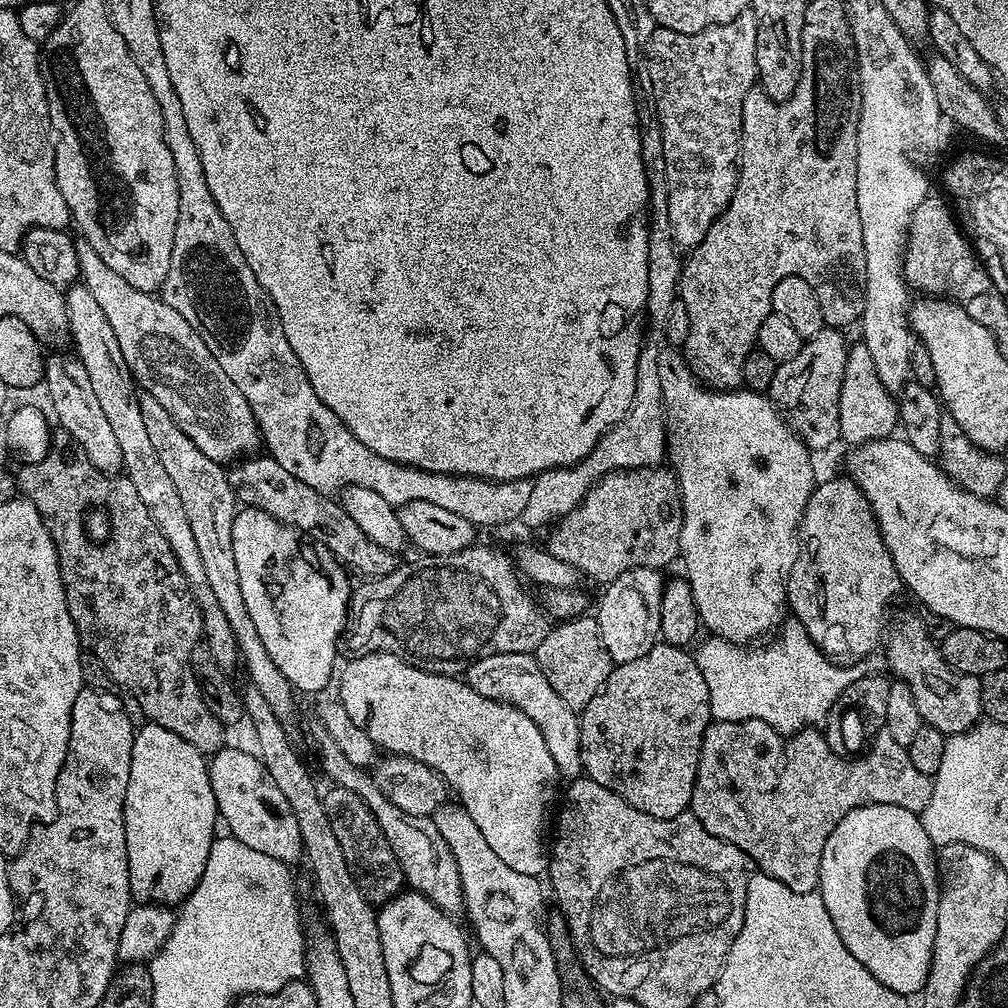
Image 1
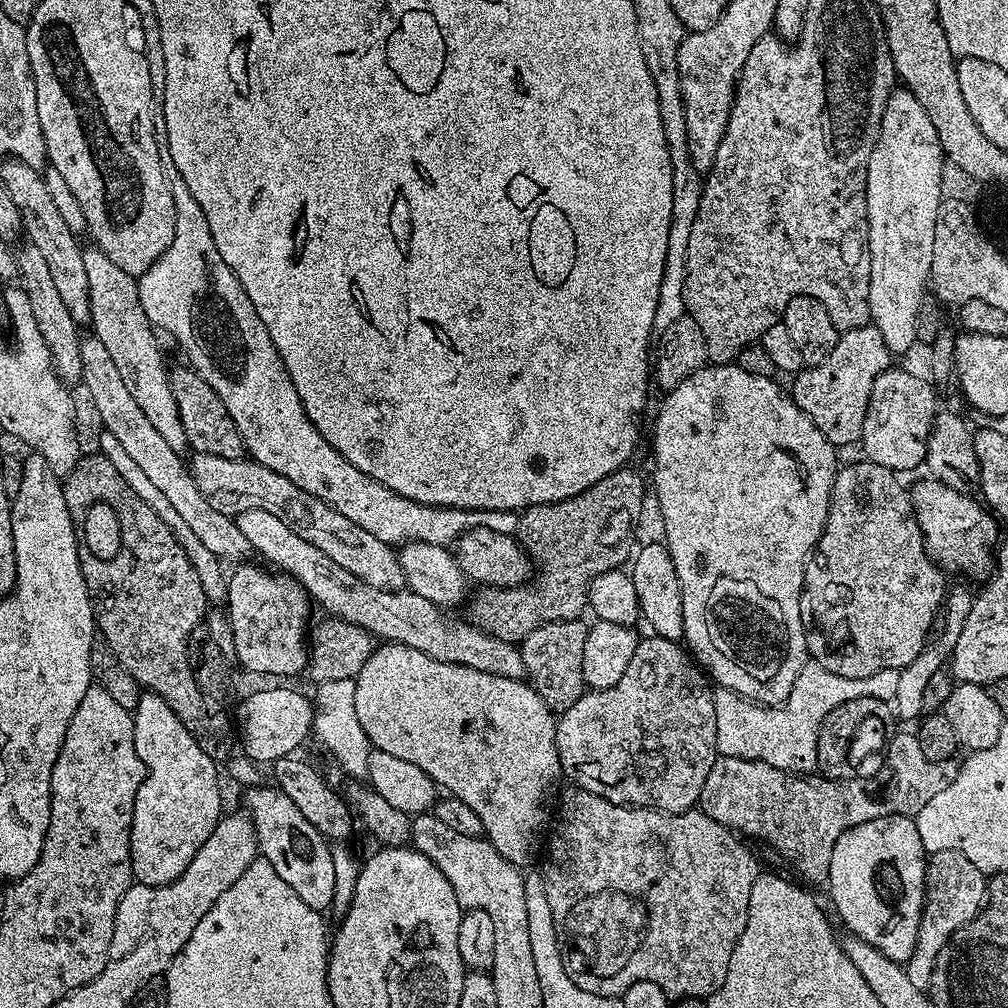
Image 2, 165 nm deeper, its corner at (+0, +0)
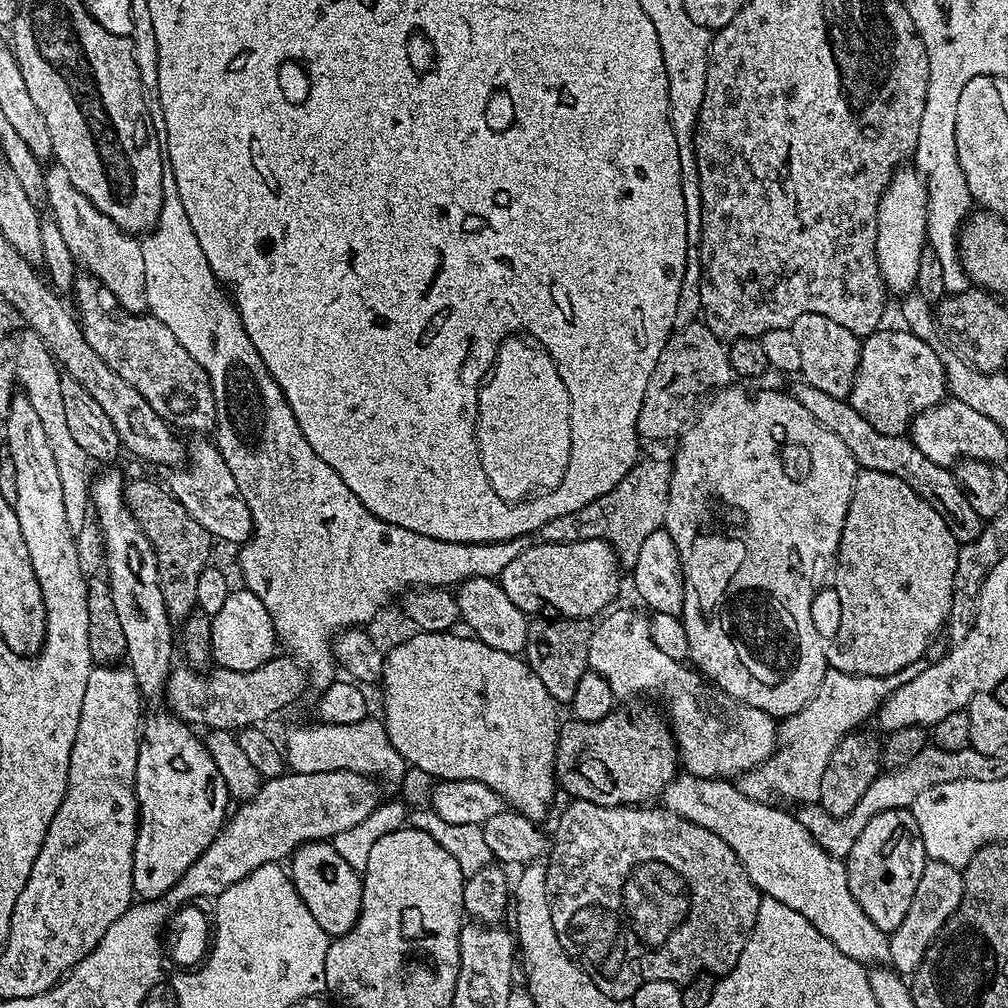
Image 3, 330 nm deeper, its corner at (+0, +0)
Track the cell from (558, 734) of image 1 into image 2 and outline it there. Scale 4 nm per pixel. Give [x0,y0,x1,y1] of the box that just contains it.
[234,508,528,677]

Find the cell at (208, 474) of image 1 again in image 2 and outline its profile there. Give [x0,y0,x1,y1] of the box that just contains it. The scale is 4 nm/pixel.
[83,247,189,453]

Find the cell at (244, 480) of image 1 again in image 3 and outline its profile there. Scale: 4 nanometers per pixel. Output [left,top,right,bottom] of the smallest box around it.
[71,274,216,434]

